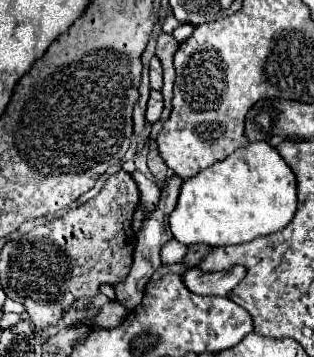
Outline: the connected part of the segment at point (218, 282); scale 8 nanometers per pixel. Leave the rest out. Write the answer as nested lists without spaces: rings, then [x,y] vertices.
[[[237,265],[229,271],[219,271],[219,273],[205,273],[199,267],[191,267],[183,275],[183,281],[197,295],[227,297],[233,291],[233,287],[243,281],[243,277],[245,277],[245,267],[241,267],[241,265]]]

